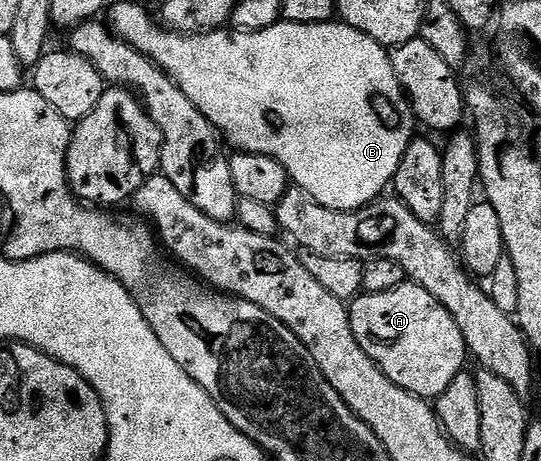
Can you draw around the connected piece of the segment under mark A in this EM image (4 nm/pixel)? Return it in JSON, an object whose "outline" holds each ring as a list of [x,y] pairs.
{"outline":[[[407,280],[403,286],[392,288],[392,292],[363,292],[349,303],[348,309],[356,344],[360,344],[364,352],[368,352],[368,356],[382,369],[384,376],[392,380],[392,384],[400,384],[400,388],[412,392],[418,398],[436,400],[446,391],[448,384],[452,384],[452,380],[463,373],[465,366],[462,365],[468,362],[468,351],[456,320],[452,320],[448,311],[415,282]]]}

